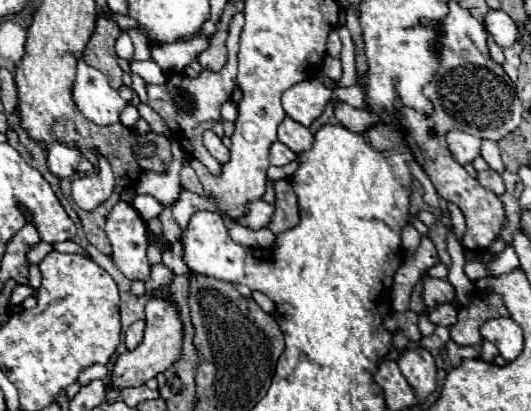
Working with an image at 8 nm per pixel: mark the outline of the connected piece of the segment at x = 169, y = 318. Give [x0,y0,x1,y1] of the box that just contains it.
[112,299,184,387]

